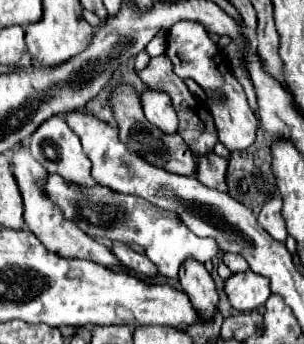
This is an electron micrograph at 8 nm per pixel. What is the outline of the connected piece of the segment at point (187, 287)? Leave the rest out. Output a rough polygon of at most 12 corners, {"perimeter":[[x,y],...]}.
{"perimeter":[[189,259],[179,283],[201,323],[217,315],[219,295],[203,263]]}

